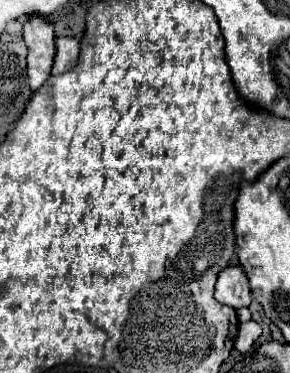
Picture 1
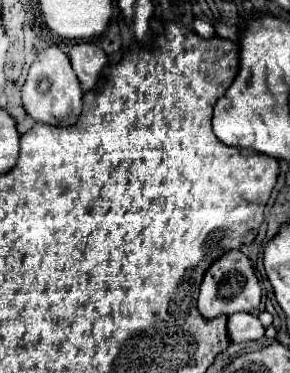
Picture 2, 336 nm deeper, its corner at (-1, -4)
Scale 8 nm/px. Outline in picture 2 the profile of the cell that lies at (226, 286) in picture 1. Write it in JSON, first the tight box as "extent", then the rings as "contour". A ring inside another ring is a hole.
{"extent":[199,252,261,318],"contour":[[[227,252],[219,258],[207,272],[199,292],[199,312],[205,318],[215,318],[219,314],[233,314],[233,312],[253,312],[261,302],[261,286],[253,272],[249,258],[243,252]]]}

